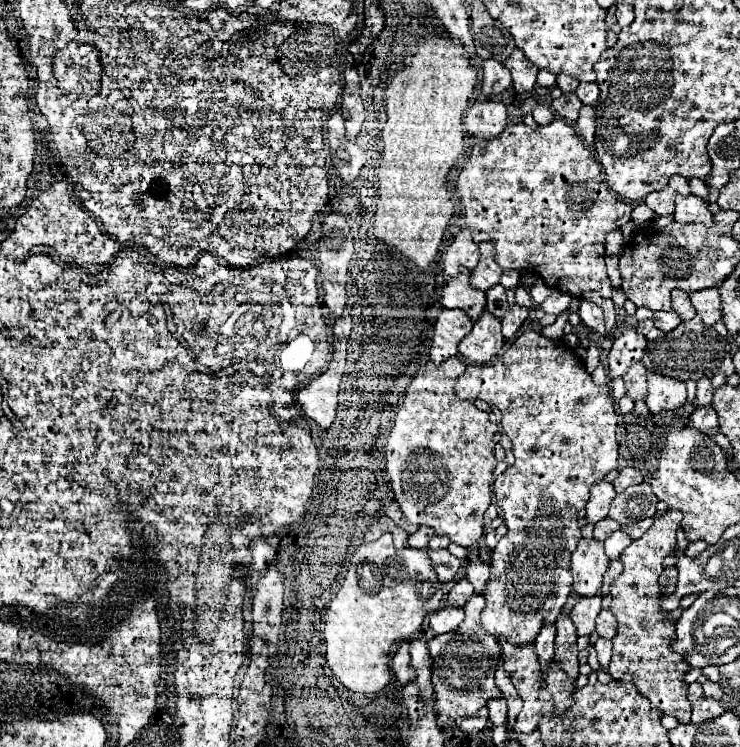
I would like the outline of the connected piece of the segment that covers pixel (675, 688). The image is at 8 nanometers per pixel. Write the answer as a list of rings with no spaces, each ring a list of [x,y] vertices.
[[[668,511],[666,515],[658,517],[640,539],[626,547],[620,557],[624,571],[610,585],[610,609],[618,619],[618,633],[612,639],[614,653],[608,673],[618,681],[634,683],[638,691],[642,691],[642,695],[648,697],[664,715],[676,717],[678,723],[690,723],[692,705],[686,697],[688,685],[682,681],[684,673],[690,671],[690,665],[686,665],[684,657],[678,657],[678,653],[672,651],[674,623],[666,621],[662,617],[662,609],[658,607],[658,577],[662,573],[662,559],[674,551],[680,521],[680,511]]]

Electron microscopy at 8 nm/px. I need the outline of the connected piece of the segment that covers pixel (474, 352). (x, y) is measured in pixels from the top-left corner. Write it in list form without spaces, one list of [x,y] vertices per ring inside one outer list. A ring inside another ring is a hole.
[[[484,311],[474,329],[460,341],[460,353],[468,361],[492,361],[504,347],[500,319]]]

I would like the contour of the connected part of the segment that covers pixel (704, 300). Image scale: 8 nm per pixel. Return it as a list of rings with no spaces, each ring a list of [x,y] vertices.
[[[716,287],[712,289],[702,289],[698,293],[690,293],[692,305],[696,307],[698,315],[702,317],[706,327],[712,327],[720,317],[722,317],[722,307],[720,307],[720,293]]]

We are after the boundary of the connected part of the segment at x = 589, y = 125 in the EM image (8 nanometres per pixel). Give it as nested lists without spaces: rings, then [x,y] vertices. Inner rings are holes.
[[[584,105],[580,109],[580,117],[576,121],[576,127],[578,127],[580,137],[586,143],[594,143],[594,131],[596,131],[596,113],[594,113],[594,107]]]

